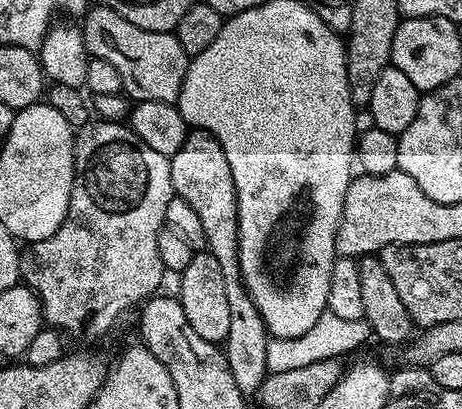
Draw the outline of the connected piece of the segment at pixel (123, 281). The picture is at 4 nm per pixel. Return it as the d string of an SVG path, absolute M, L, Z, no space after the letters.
M103 119L89 120L87 125L81 125L75 130L74 140L76 150L74 159L76 160L76 174L72 180L72 194L70 195L70 207L68 217L58 227L58 231L50 239L31 242L20 254L20 276L23 284L29 289L33 289L37 297L40 298L40 307L44 310L44 320L53 330L81 333L88 341L96 341L99 337L104 337L116 325L116 320L127 311L131 305L139 306L157 292L160 280L166 277L166 270L162 259L158 255L158 235L160 230L165 228L166 206L174 196L172 192L172 180L170 179L170 158L154 151L154 147L142 143L138 135L127 124L119 121L106 121Z

